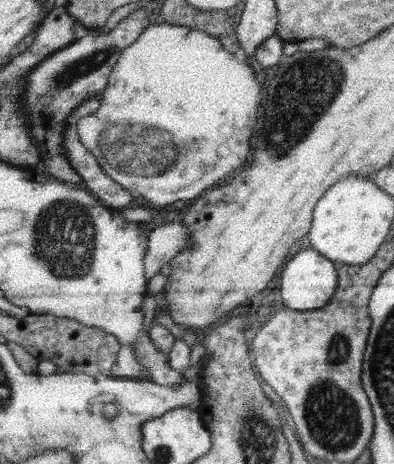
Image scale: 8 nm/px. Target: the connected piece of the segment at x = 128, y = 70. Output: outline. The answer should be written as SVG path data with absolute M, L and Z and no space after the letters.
M165 22L150 24L141 32L139 38L133 44L127 46L126 51L119 56L113 70L111 70L108 76L106 87L100 94L100 105L97 111L91 113L91 115L81 117L77 121L79 142L95 156L97 164L101 166L101 170L123 188L131 190L136 195L143 196L145 200L149 201L150 206L167 206L167 204L173 204L177 200L193 201L203 191L208 191L209 188L215 188L215 186L221 184L229 176L235 174L236 168L245 166L245 162L251 159L252 154L249 154L249 136L253 134L253 126L257 122L257 106L259 106L259 100L261 100L261 94L259 94L261 88L255 82L255 78L253 78L253 72L249 68L251 64L240 56L231 55L224 49L219 39L206 32L189 30L186 26Z

